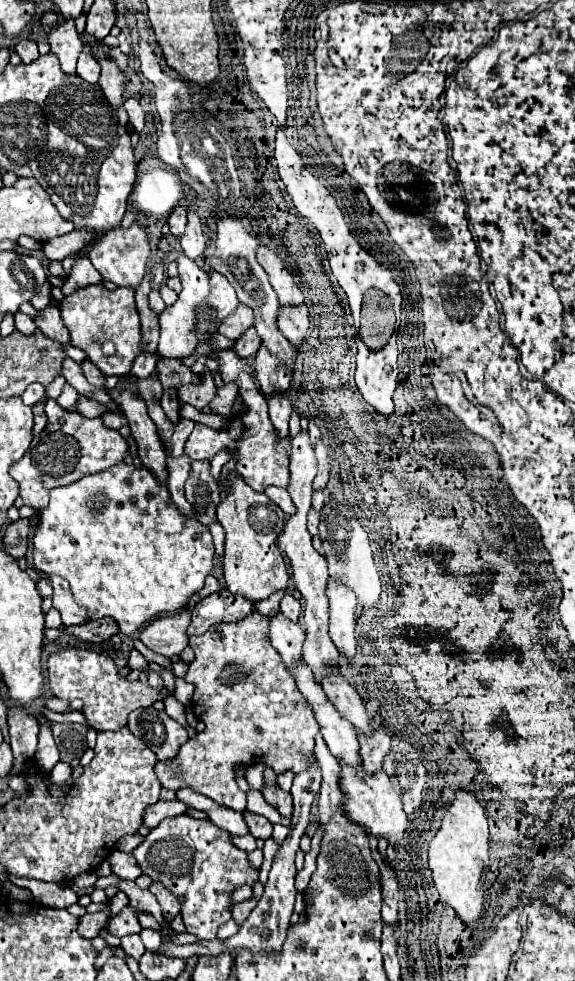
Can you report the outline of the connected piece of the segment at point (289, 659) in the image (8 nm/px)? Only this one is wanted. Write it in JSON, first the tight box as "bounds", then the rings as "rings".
{"bounds":[270,614,306,670],"rings":[[[276,614],[270,618],[270,640],[276,652],[282,656],[286,670],[292,670],[292,664],[302,658],[302,644],[306,640],[306,632],[300,624],[290,622],[286,616]]]}

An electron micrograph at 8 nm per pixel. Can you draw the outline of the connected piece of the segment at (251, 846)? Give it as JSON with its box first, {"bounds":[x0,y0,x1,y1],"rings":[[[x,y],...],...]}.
{"bounds":[232,834,256,852],"rings":[[[246,834],[246,836],[232,836],[234,844],[246,852],[252,852],[256,850],[256,838],[252,834]]]}

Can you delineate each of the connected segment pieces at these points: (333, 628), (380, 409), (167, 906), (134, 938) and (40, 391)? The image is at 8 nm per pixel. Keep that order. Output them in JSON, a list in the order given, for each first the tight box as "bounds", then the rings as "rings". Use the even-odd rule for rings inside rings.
[{"bounds":[326,578,356,660],"rings":[[[332,578],[328,582],[326,594],[330,598],[330,638],[338,648],[338,652],[350,660],[356,654],[356,638],[354,638],[356,598],[344,584]]]},{"bounds":[356,350,398,416],"rings":[[[358,350],[356,354],[356,386],[362,394],[362,398],[382,416],[394,414],[394,402],[392,394],[396,390],[398,376],[384,374],[378,368],[370,368],[368,362],[368,350]],[[366,358],[366,368],[364,368]]]},{"bounds":[148,882,180,922],"rings":[[[152,882],[148,890],[156,896],[158,904],[162,906],[162,914],[164,914],[166,922],[172,922],[172,918],[176,918],[180,914],[180,902],[178,902],[178,898],[170,890],[166,890],[160,882]]]},{"bounds":[122,934,144,958],"rings":[[[130,934],[130,936],[126,936],[126,938],[122,938],[122,950],[126,952],[126,954],[130,954],[132,958],[140,958],[142,954],[144,954],[144,944],[142,944],[142,940],[140,940],[140,936],[138,934]]]},{"bounds":[22,382,44,406],"rings":[[[32,382],[32,384],[28,386],[28,390],[22,394],[22,400],[24,400],[28,406],[34,406],[42,396],[44,396],[44,388],[42,388],[42,384]]]}]

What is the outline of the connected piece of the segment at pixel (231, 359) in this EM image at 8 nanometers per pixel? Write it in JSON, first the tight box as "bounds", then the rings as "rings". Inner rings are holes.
{"bounds":[186,348,290,492],"rings":[[[230,348],[220,350],[220,352],[210,352],[208,356],[218,356],[222,360],[220,364],[220,372],[224,382],[238,382],[238,390],[244,398],[246,410],[238,416],[232,418],[230,426],[224,430],[214,430],[202,424],[196,424],[196,428],[192,430],[192,434],[186,440],[186,454],[192,460],[212,460],[212,456],[218,450],[230,450],[232,458],[238,460],[236,472],[246,480],[246,484],[250,484],[254,490],[264,492],[266,486],[274,484],[274,486],[288,486],[288,450],[290,450],[290,440],[282,440],[276,442],[278,436],[270,424],[268,418],[268,406],[266,406],[266,398],[262,396],[262,392],[258,390],[258,386],[254,384],[252,378],[252,368],[238,358]]]}

